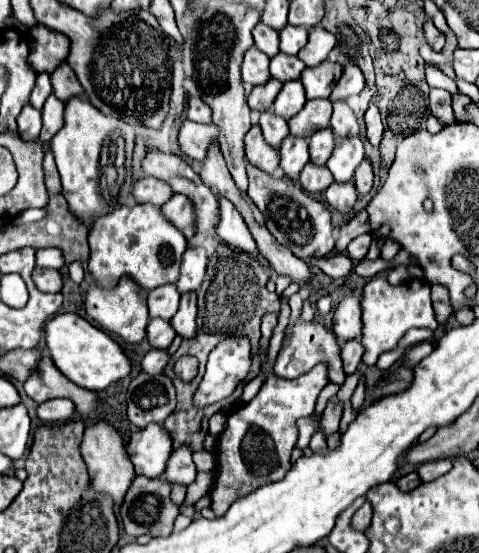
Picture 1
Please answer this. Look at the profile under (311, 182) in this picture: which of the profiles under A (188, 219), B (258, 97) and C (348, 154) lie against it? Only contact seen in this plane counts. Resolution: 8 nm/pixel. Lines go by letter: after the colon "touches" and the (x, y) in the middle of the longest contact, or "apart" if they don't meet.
A: apart
B: apart
C: touches (330, 172)

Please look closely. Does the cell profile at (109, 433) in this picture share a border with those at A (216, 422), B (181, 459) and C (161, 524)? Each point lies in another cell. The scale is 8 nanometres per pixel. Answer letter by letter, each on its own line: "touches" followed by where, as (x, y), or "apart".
A: apart
B: apart
C: touches (126, 491)

